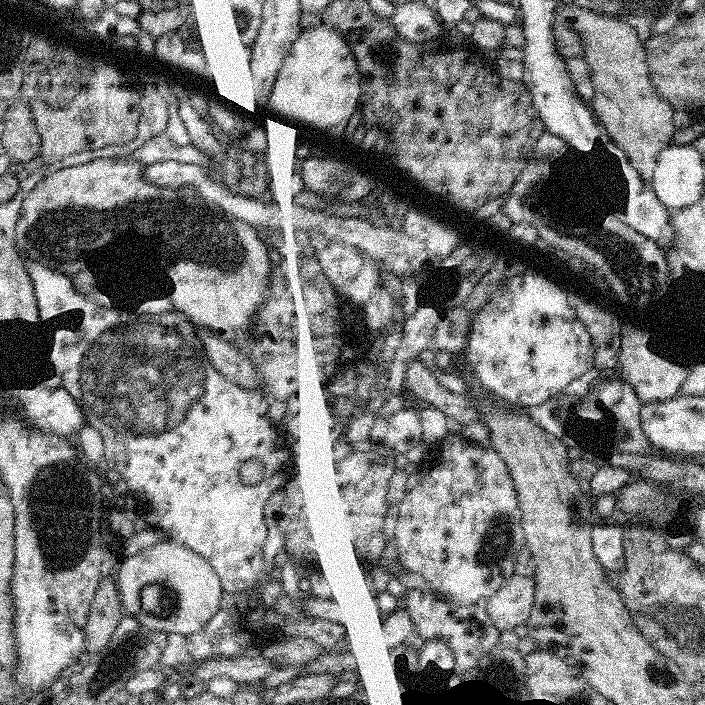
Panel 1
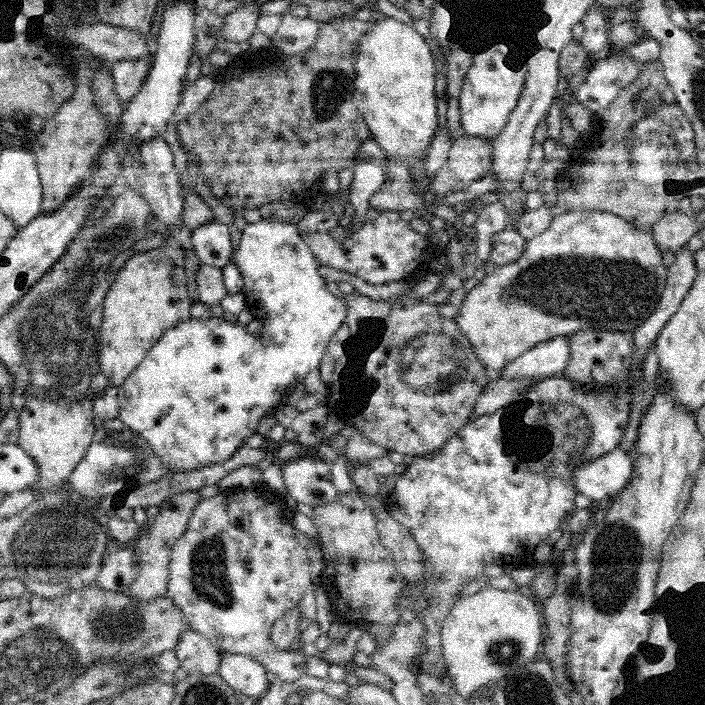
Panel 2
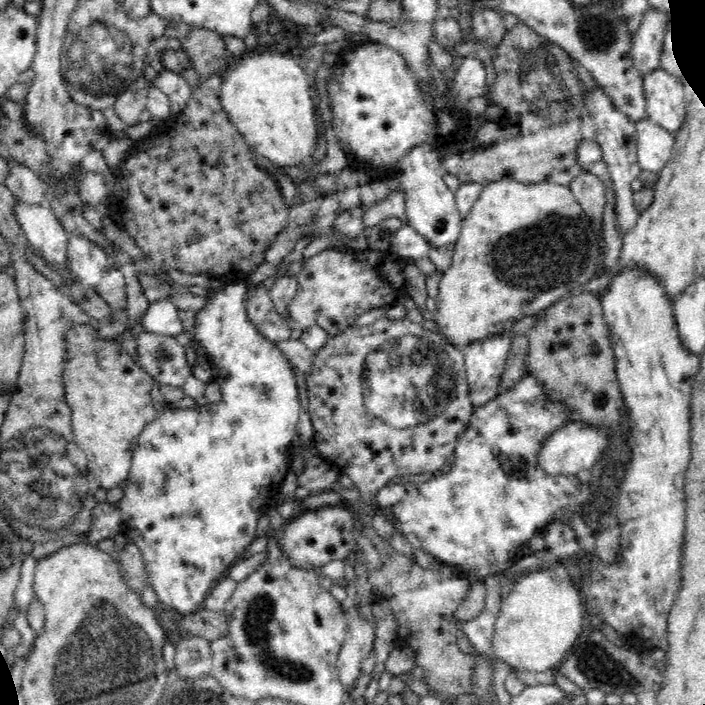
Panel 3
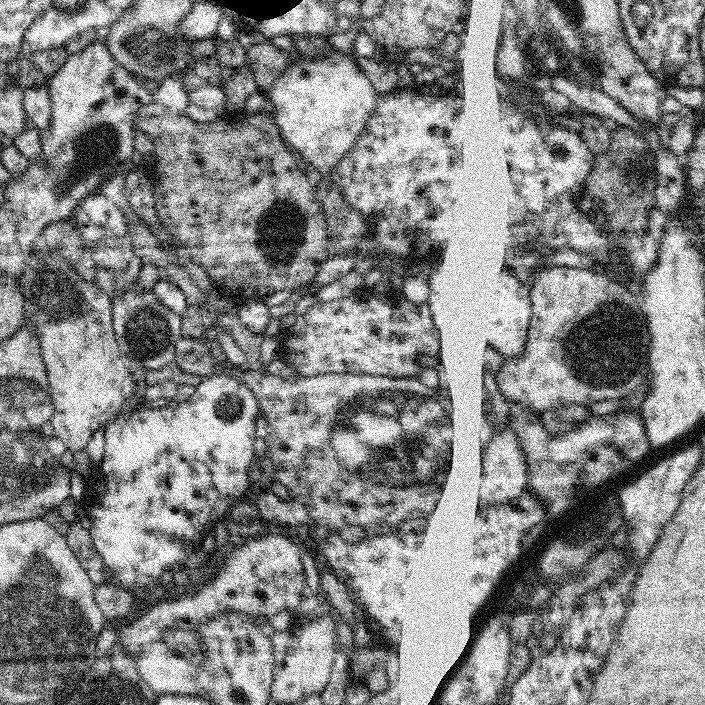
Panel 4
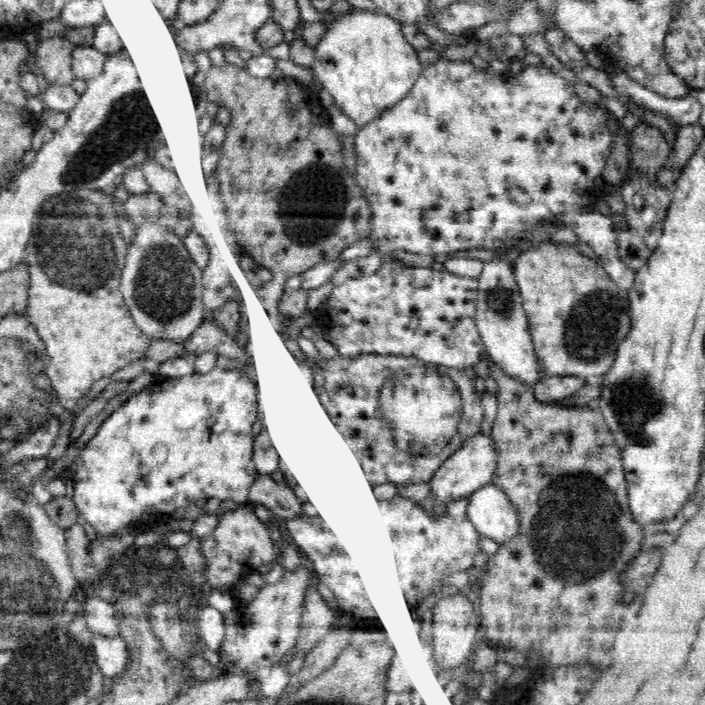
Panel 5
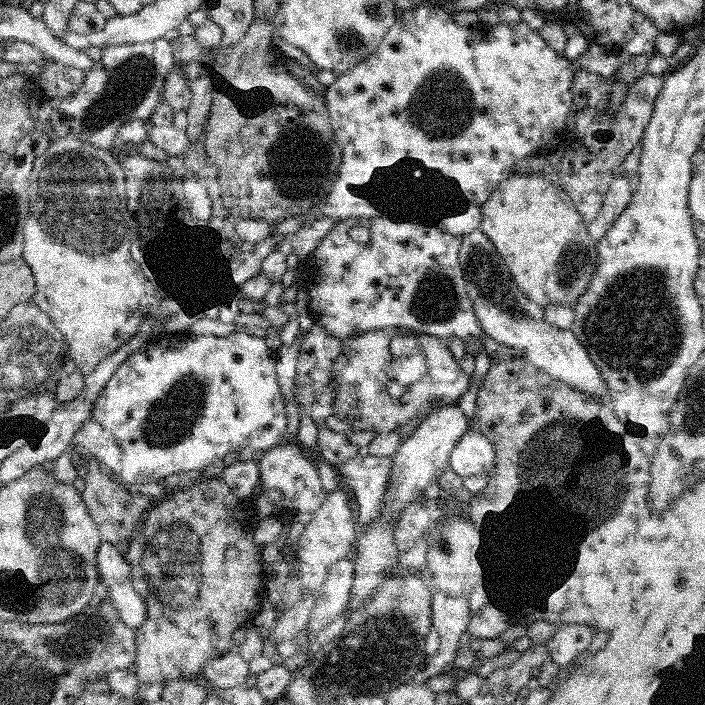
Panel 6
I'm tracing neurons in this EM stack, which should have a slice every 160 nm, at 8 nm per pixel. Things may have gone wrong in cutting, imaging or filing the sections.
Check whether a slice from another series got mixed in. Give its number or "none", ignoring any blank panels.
none

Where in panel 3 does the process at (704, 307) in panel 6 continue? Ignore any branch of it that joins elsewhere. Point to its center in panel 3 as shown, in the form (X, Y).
(695, 320)

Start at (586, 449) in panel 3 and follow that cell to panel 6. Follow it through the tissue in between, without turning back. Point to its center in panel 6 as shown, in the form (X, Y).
(474, 455)

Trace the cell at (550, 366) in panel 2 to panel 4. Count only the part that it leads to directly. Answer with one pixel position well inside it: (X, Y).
(502, 473)

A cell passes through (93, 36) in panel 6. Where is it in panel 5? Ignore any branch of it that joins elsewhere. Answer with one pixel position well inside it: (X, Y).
(235, 24)

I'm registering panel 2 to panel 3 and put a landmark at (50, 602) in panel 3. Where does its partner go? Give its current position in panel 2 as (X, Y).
(25, 468)

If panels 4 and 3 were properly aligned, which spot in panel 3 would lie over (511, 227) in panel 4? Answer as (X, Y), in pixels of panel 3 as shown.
(429, 158)

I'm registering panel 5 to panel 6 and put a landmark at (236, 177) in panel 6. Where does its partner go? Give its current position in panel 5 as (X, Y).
(250, 218)

